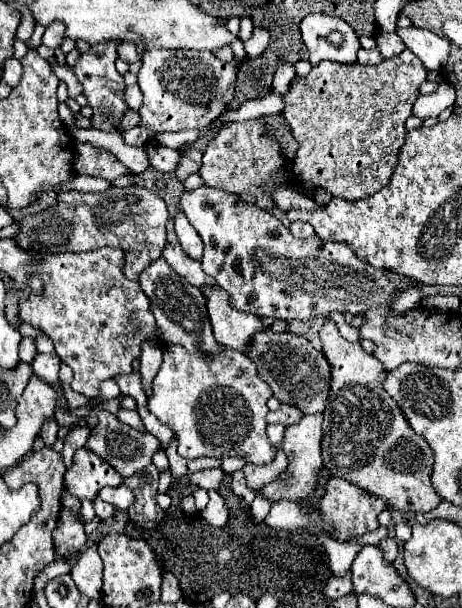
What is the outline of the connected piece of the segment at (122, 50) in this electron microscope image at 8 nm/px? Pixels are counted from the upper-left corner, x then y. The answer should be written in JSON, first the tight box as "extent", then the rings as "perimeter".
{"extent":[119,43,139,63],"perimeter":[[[119,43],[119,59],[121,61],[125,61],[125,63],[133,63],[133,61],[137,61],[137,57],[139,57],[139,53],[137,53],[137,49],[135,49],[135,45],[131,45],[131,43]]]}

